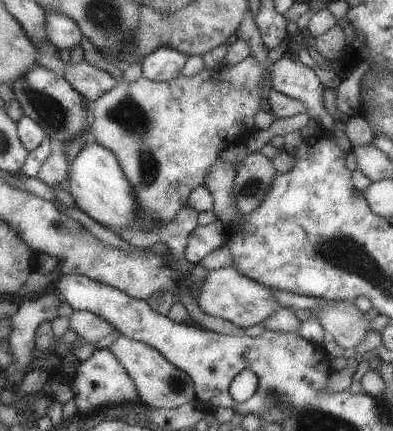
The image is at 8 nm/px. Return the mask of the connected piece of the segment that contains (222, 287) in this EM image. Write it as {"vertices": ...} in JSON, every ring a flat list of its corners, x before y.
{"vertices":[[233,267,209,271,196,300,199,308,206,314,223,318,241,328,260,324,279,309,271,288,245,275,241,276]]}

